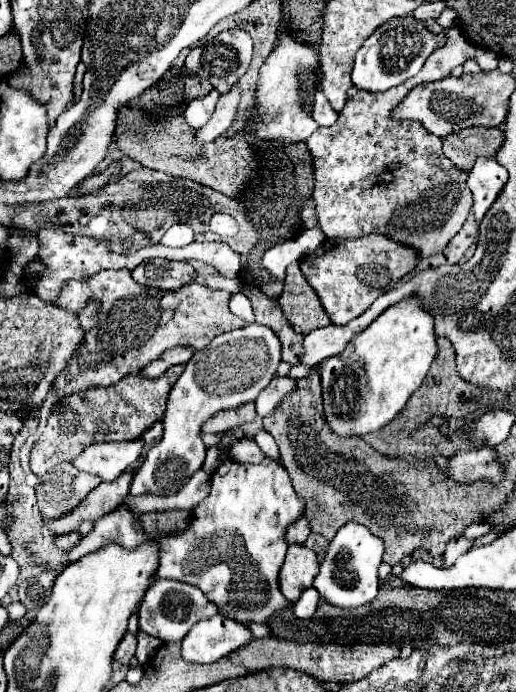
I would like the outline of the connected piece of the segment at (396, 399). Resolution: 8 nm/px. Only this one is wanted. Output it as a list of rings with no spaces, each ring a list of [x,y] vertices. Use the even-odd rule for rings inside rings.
[[[407,298],[405,302],[393,304],[385,310],[367,330],[357,334],[353,342],[345,348],[343,354],[323,360],[317,368],[321,372],[323,382],[323,406],[325,418],[331,430],[337,436],[363,436],[387,426],[407,404],[411,394],[421,386],[435,354],[437,354],[437,336],[433,330],[433,318],[421,306],[417,306],[417,298]]]

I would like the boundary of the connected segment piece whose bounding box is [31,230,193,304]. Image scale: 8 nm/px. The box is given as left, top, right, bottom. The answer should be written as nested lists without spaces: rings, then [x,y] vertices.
[[[41,230],[39,232],[39,258],[45,262],[45,266],[49,266],[49,274],[45,274],[45,278],[37,278],[37,282],[31,282],[31,292],[37,294],[39,298],[43,298],[49,304],[55,304],[57,294],[61,290],[61,286],[71,280],[71,278],[91,278],[93,274],[107,270],[107,268],[127,268],[133,270],[137,264],[141,264],[147,258],[159,256],[159,258],[167,258],[167,260],[183,260],[187,256],[193,256],[193,250],[173,250],[167,248],[163,244],[157,246],[145,246],[141,250],[129,250],[125,254],[115,254],[107,248],[105,242],[93,242],[93,238],[81,238],[81,236],[69,236],[69,234],[61,234],[59,230]]]

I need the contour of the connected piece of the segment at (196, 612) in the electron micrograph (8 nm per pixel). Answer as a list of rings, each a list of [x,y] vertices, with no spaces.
[[[155,580],[139,608],[139,630],[163,642],[179,642],[191,630],[193,624],[211,618],[217,612],[219,608],[211,600],[207,600],[197,586],[189,586],[177,580]]]

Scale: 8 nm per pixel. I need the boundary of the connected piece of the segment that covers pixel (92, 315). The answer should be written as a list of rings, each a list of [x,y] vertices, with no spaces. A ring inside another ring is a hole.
[[[89,302],[87,308],[79,312],[79,320],[81,320],[81,328],[83,330],[89,330],[89,328],[95,326],[95,322],[97,322],[97,308],[93,306],[93,302]]]

